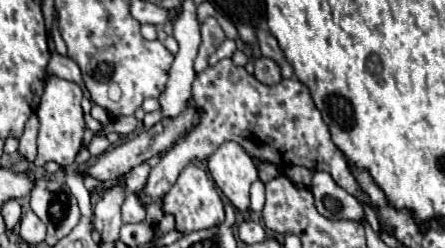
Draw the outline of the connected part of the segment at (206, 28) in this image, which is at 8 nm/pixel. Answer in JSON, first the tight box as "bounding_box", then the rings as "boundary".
{"bounding_box":[195,17,225,73],"boundary":[[[207,17],[201,25],[201,37],[203,37],[203,41],[199,47],[199,55],[195,59],[195,71],[197,73],[201,73],[207,67],[207,57],[219,49],[219,45],[225,39],[225,33],[213,17]]]}

